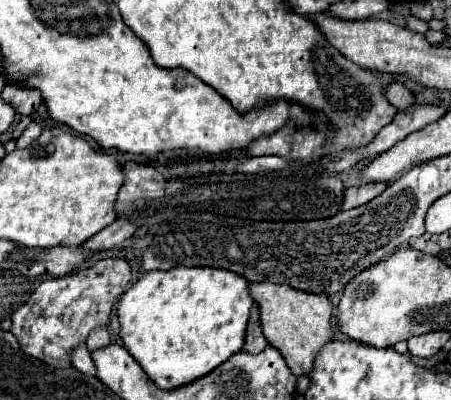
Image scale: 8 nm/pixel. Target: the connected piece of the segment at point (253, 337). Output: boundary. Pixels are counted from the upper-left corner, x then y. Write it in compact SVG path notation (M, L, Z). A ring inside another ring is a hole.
M254 306L250 310L250 318L248 318L248 326L246 326L246 342L244 342L242 350L248 354L258 354L266 346L268 346L268 342L262 334L262 328L260 328L260 314L258 314L258 308Z

